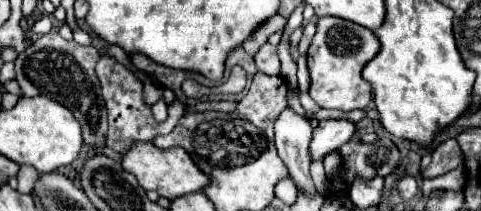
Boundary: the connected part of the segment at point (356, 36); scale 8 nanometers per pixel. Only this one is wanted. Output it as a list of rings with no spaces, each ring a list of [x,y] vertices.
[[[319,18],[317,34],[307,52],[311,98],[327,110],[349,112],[355,108],[367,108],[367,104],[371,102],[371,86],[361,78],[361,70],[377,56],[379,48],[379,38],[371,30],[341,18]]]

